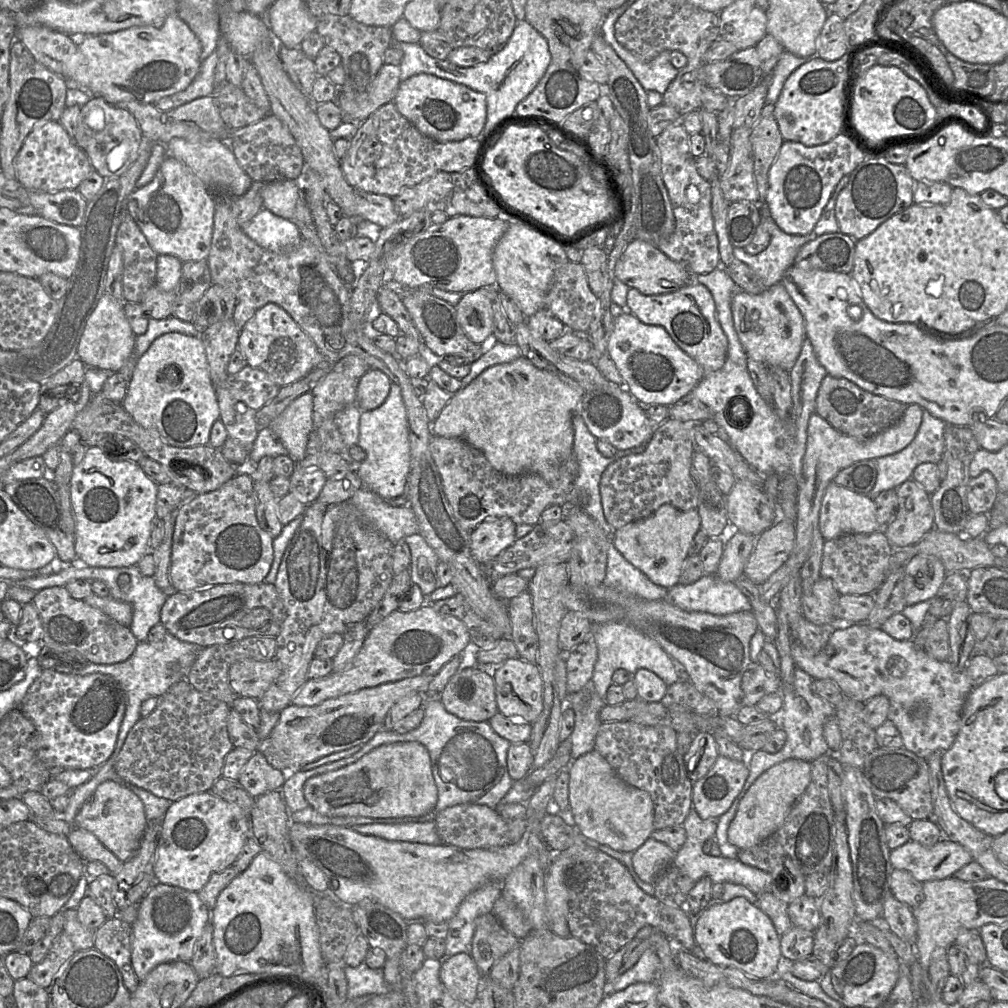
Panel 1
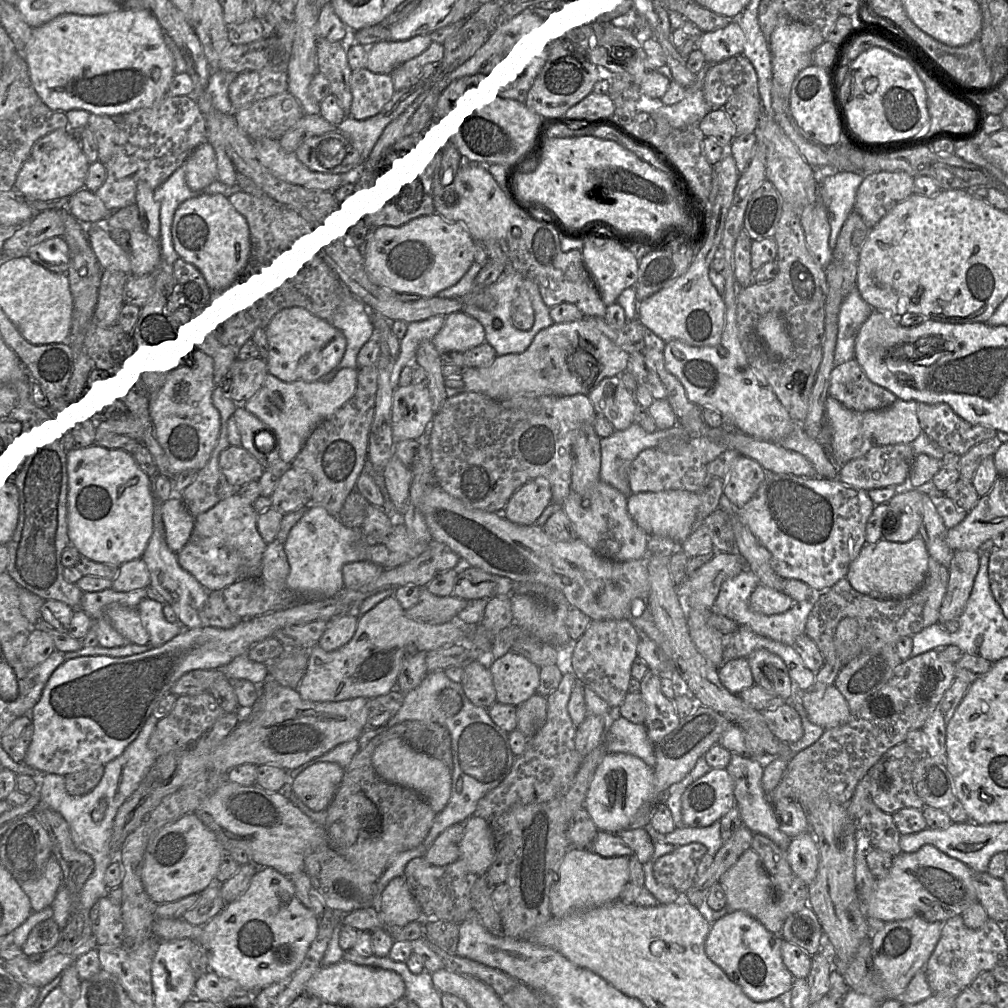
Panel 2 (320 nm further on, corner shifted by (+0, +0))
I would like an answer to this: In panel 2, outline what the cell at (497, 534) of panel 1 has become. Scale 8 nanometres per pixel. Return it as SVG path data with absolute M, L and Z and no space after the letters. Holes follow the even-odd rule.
M537 477L523 484L512 494L502 515L518 525L533 525L551 502L552 491L549 482L543 477Z

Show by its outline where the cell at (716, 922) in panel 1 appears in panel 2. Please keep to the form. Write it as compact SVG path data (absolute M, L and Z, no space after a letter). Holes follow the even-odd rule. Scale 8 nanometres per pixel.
M733 911L710 926L704 949L707 957L739 985L748 998L764 1002L790 992L793 986L795 978L782 961L781 943L781 935L768 931L746 912Z

